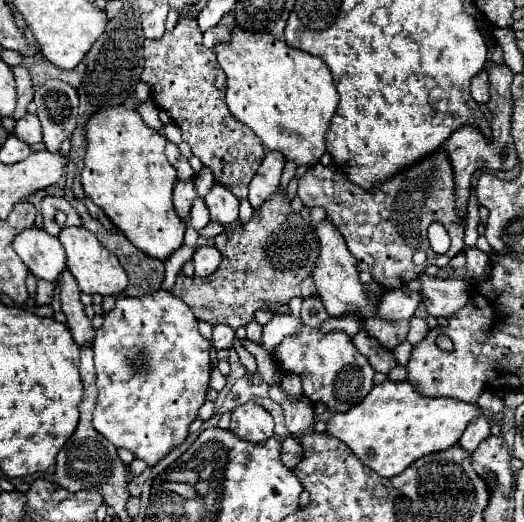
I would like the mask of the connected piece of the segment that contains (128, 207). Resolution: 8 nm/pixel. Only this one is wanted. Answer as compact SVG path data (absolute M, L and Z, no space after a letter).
M123 105L101 109L87 123L87 155L83 169L85 195L103 209L103 213L111 219L115 229L119 229L119 233L123 233L139 251L159 261L167 261L169 255L183 245L185 235L185 221L177 215L171 201L177 173L167 161L163 149L165 137L161 137L159 131L147 127L137 111L127 109Z

